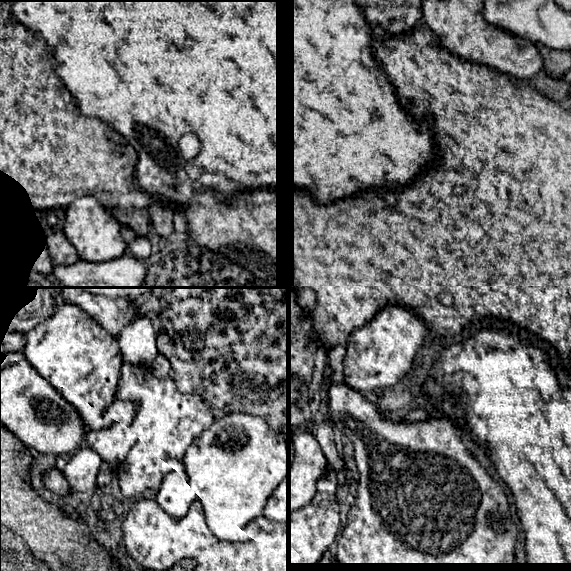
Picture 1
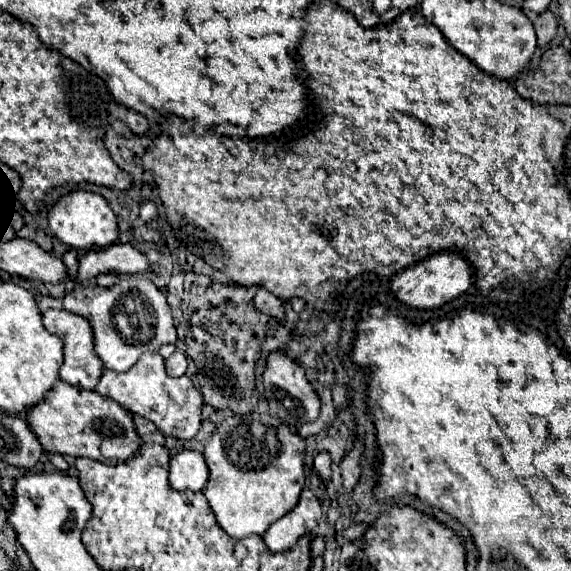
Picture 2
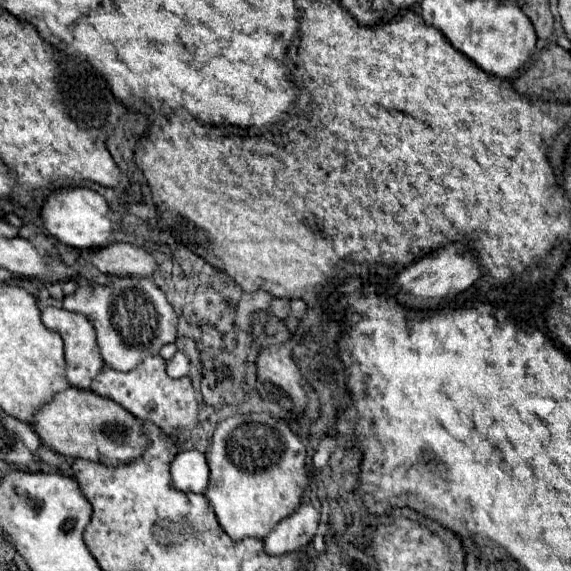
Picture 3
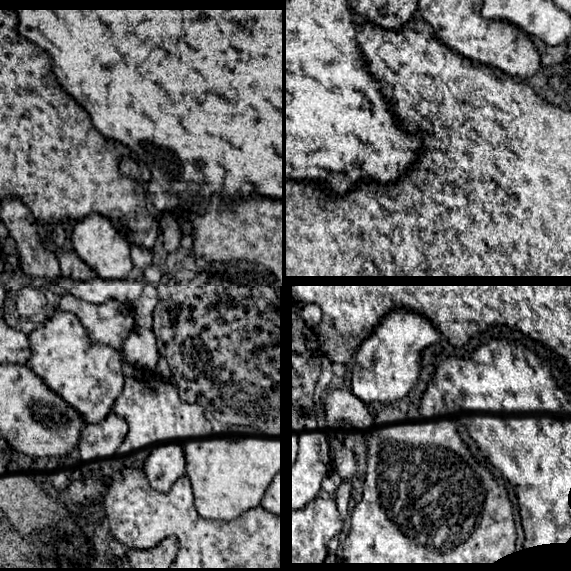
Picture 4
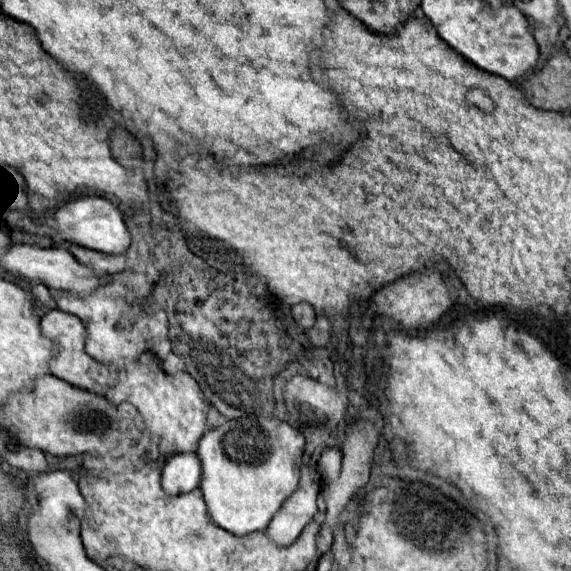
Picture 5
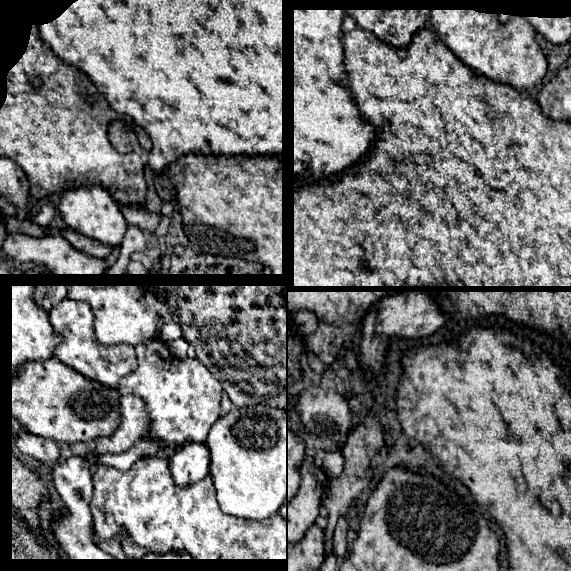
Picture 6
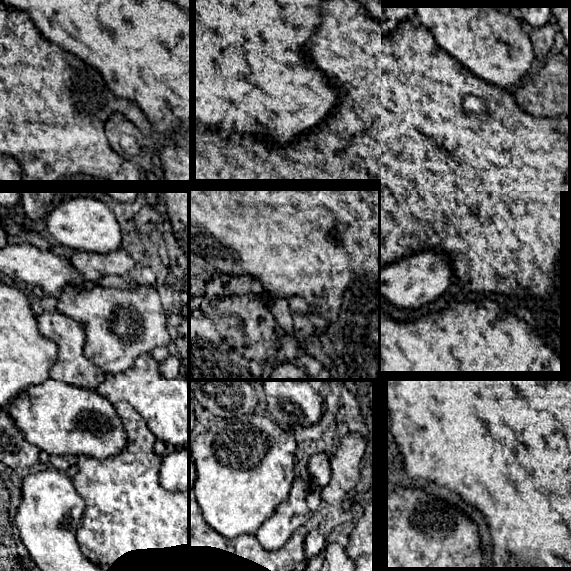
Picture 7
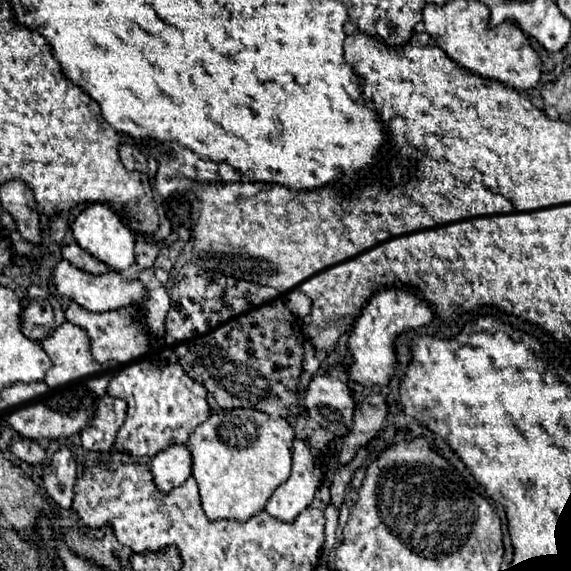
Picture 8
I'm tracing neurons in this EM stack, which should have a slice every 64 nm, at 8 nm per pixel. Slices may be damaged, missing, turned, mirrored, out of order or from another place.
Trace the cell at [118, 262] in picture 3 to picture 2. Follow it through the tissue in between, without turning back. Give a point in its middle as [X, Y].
[120, 259]

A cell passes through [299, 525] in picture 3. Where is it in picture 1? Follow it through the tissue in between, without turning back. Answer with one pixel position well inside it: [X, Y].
[297, 488]

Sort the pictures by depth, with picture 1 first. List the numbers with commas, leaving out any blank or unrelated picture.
1, 4, 8, 6, 5, 7, 2, 3

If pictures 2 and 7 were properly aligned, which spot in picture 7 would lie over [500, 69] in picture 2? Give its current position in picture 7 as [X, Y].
[497, 77]

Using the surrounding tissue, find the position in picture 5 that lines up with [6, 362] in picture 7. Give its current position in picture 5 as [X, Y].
[10, 360]

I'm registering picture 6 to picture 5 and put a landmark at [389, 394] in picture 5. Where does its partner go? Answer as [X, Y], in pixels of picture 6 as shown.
[391, 400]

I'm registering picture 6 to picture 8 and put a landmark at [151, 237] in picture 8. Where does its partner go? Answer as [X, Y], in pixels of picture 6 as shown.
[144, 216]

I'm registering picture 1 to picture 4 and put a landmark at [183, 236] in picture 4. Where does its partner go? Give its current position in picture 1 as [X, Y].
[171, 217]

